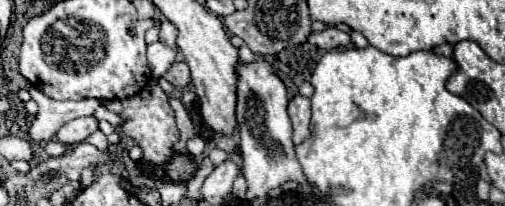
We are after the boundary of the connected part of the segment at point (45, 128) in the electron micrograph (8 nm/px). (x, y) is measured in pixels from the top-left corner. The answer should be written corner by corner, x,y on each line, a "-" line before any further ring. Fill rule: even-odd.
33,86
29,88
29,92
31,92
31,98
39,106
39,112
33,118
29,132
27,132
27,138
31,142
53,140
53,136
65,122
79,118
79,116
91,116
95,112
95,108
101,106
101,102
97,98
85,98
85,100
77,100
77,102
73,102
73,100
59,102
59,100
53,100
53,98
41,94
41,90
37,90

